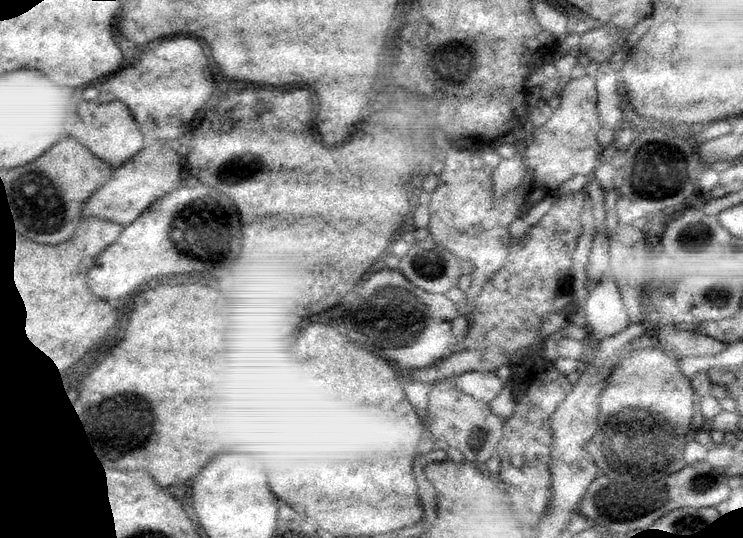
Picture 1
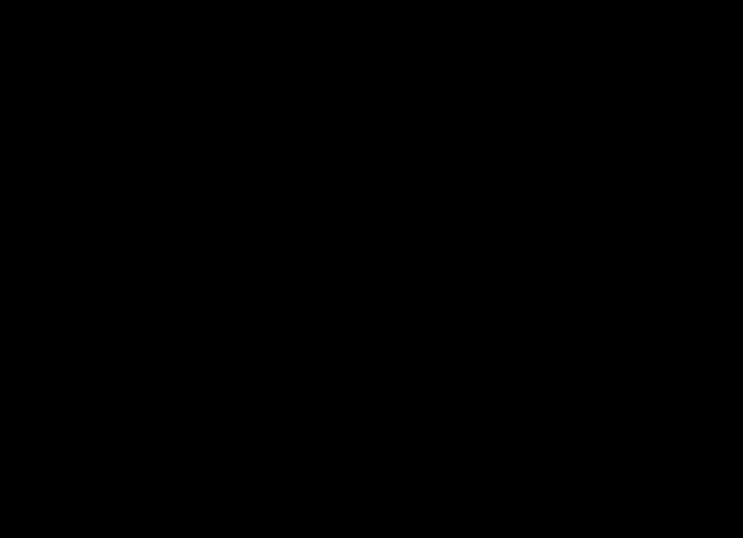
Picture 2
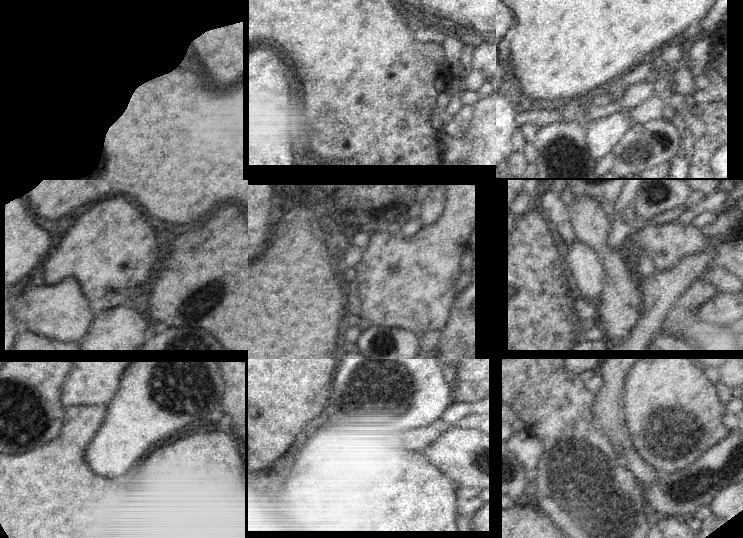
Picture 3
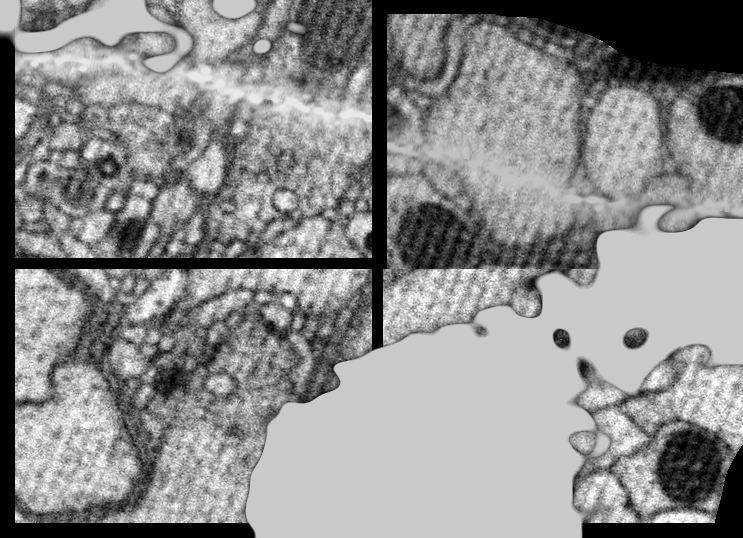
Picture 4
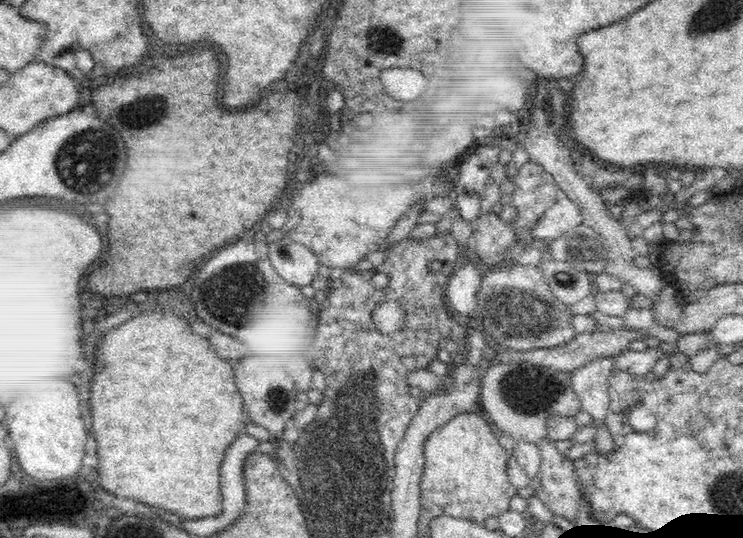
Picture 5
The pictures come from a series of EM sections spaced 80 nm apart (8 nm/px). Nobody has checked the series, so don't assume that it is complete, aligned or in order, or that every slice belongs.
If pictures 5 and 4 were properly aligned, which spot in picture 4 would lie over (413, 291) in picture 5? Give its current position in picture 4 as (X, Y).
(255, 184)

